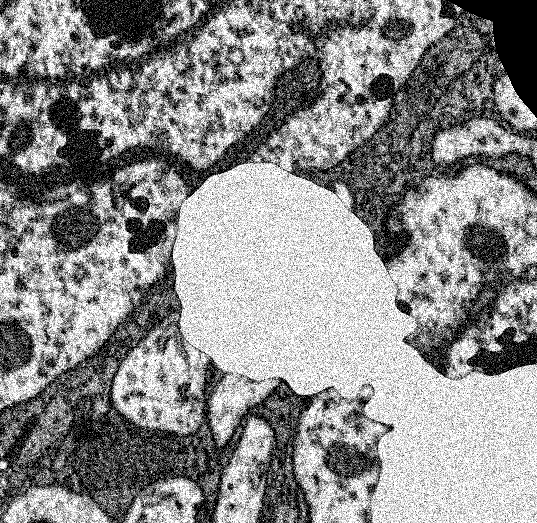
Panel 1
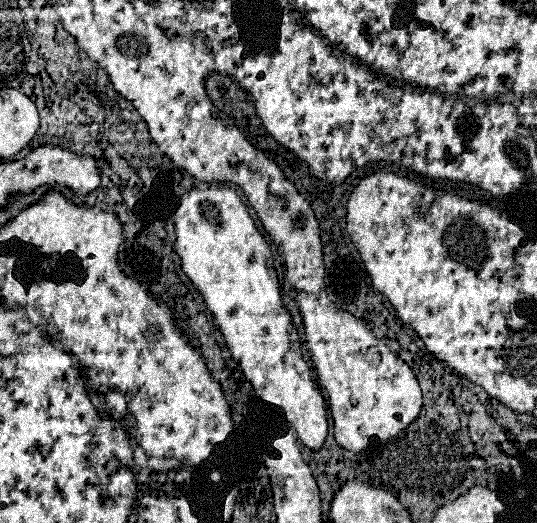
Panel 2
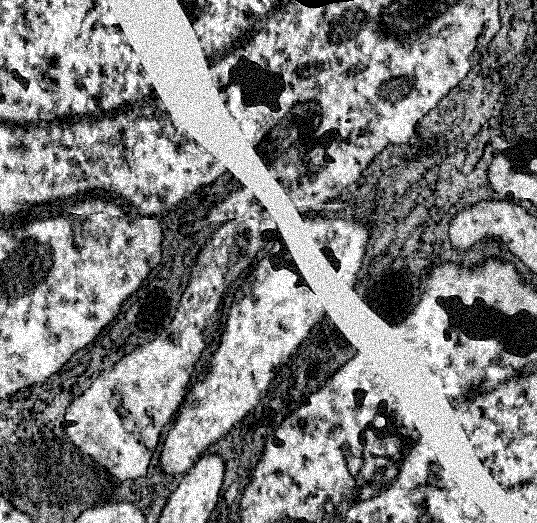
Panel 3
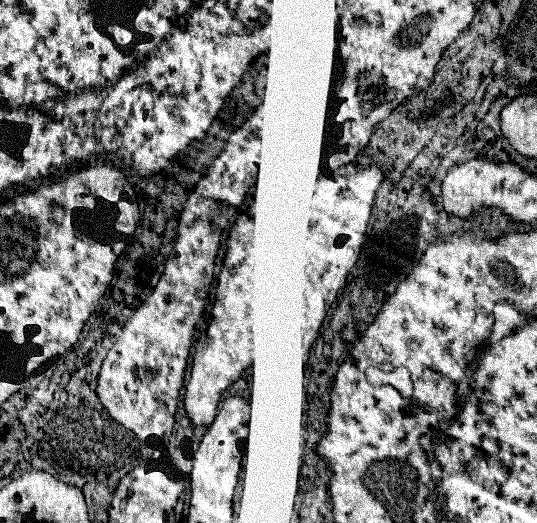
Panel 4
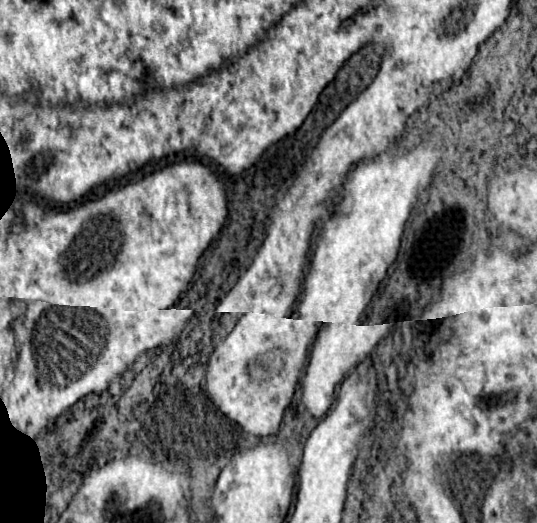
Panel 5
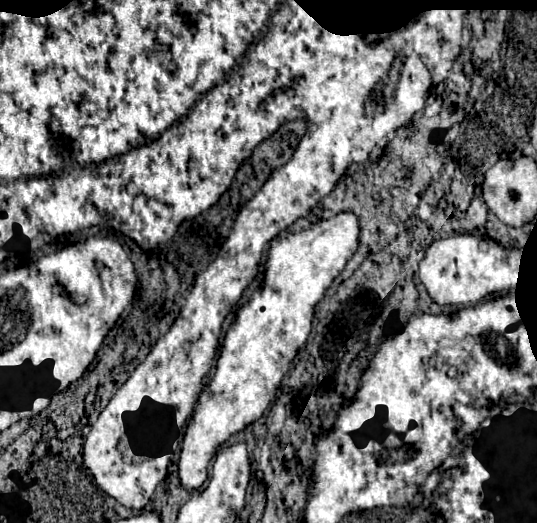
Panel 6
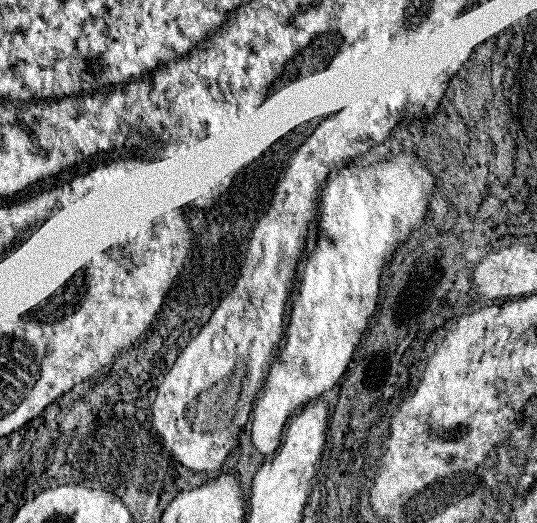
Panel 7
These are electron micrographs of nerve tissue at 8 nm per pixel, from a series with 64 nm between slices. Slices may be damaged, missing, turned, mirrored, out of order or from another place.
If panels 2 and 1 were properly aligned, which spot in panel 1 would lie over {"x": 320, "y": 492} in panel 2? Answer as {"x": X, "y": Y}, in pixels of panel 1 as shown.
{"x": 219, "y": 479}

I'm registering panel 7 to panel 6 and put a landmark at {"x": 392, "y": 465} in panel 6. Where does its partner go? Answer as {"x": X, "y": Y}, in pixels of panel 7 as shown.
{"x": 439, "y": 445}

